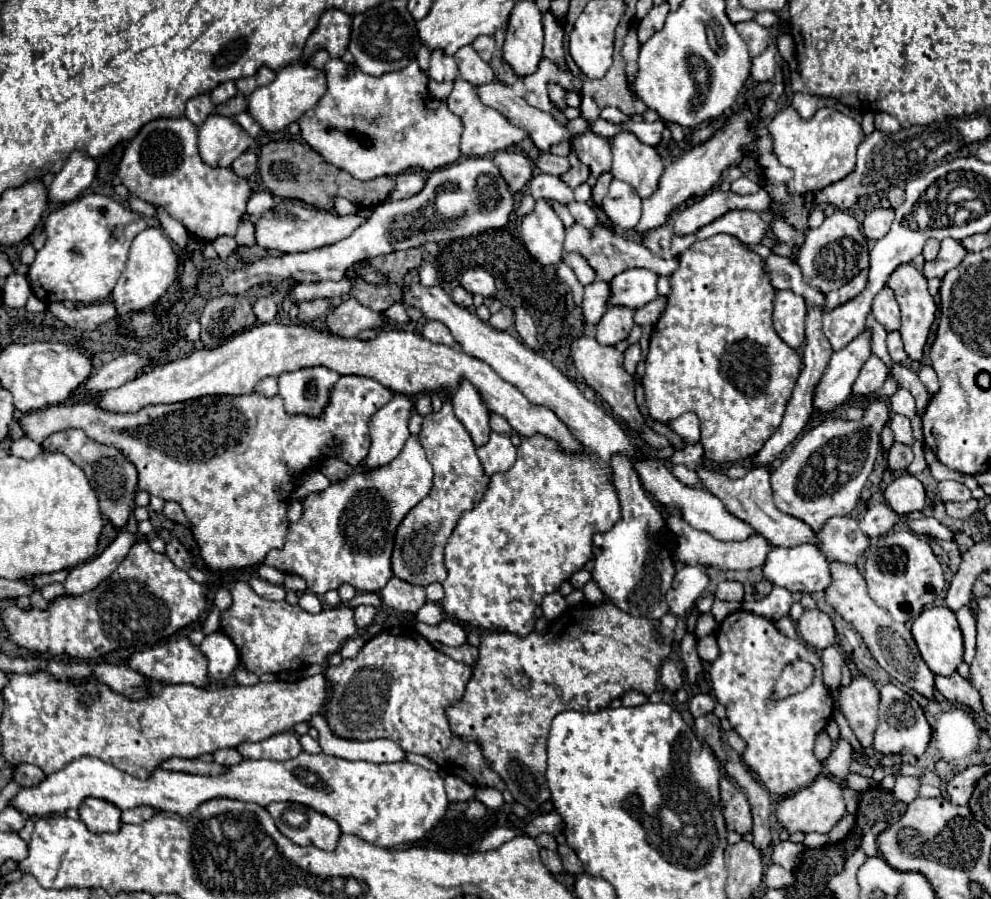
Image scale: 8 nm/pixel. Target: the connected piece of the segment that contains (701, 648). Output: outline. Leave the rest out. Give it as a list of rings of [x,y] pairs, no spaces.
[[[714,635],[698,639],[698,655],[706,663],[710,663],[710,661],[714,661],[718,657],[718,645],[716,645],[716,637]]]

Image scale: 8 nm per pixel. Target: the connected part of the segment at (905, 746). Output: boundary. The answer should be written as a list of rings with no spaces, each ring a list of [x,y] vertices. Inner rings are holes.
[[[884,685],[880,689],[880,713],[878,713],[878,729],[874,735],[874,749],[884,753],[884,755],[894,755],[894,753],[914,753],[922,755],[928,747],[932,729],[926,723],[922,707],[904,691],[900,691],[896,685]]]

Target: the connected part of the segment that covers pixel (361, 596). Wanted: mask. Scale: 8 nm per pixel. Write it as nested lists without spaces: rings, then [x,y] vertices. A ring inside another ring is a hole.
[[[358,593],[347,605],[355,608],[359,605],[372,605],[374,607],[380,607],[381,598],[377,593]]]

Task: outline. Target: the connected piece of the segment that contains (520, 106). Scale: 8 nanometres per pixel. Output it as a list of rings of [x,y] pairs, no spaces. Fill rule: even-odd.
[[[490,81],[478,85],[476,93],[484,105],[500,111],[504,117],[508,117],[508,121],[528,131],[530,139],[542,153],[548,153],[550,147],[558,145],[566,137],[566,127],[556,125],[548,113],[532,109],[522,97],[516,97],[510,85]]]

